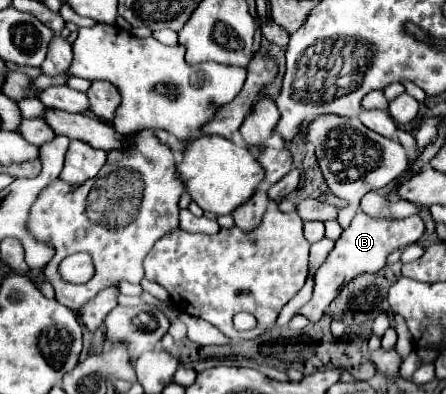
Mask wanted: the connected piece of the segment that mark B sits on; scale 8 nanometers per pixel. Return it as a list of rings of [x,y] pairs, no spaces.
[[[357,211],[357,215],[353,217],[351,225],[337,239],[335,249],[331,251],[327,261],[317,269],[313,297],[311,297],[309,303],[305,303],[299,309],[299,315],[307,317],[309,321],[319,321],[319,317],[323,317],[325,309],[329,307],[329,303],[337,297],[341,285],[347,285],[347,281],[351,281],[359,273],[375,273],[379,269],[383,269],[385,263],[387,263],[389,253],[417,243],[423,237],[423,233],[425,233],[425,225],[423,225],[421,217],[375,219],[375,217],[369,217],[363,211]]]

